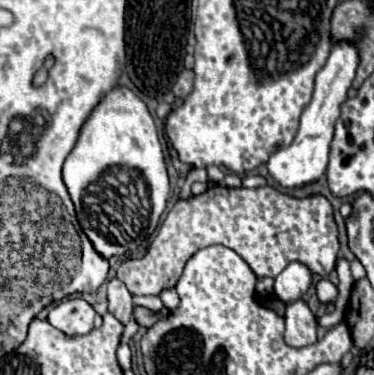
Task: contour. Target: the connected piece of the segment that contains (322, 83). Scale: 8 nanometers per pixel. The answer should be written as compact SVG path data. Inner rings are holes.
M336 43L330 51L330 57L326 65L318 71L316 75L316 85L314 85L314 95L308 107L302 111L300 117L300 127L294 137L294 141L288 147L278 149L274 155L268 159L268 173L286 189L296 189L310 185L318 181L328 165L328 151L330 151L330 141L334 135L334 123L340 117L340 105L348 99L348 89L352 85L352 79L356 75L358 67L358 49L350 43Z

